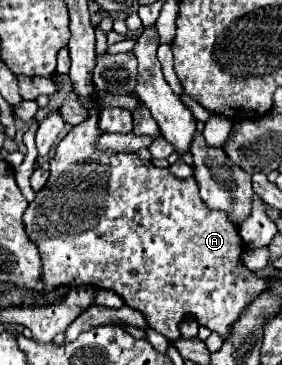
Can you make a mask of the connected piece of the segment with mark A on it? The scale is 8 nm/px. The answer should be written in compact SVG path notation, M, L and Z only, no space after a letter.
M90 111L90 117L58 143L56 153L50 159L50 179L24 211L22 221L26 235L40 251L40 281L44 285L44 293L30 291L30 295L40 299L56 287L78 285L112 289L128 307L142 311L148 325L170 341L180 337L178 323L184 315L194 315L200 325L206 325L225 339L244 305L266 289L264 279L254 277L252 271L240 263L244 243L238 229L228 221L226 213L204 205L192 175L178 179L168 169L142 161L134 153L96 153L96 149L92 149L96 135L100 135L98 111Z

